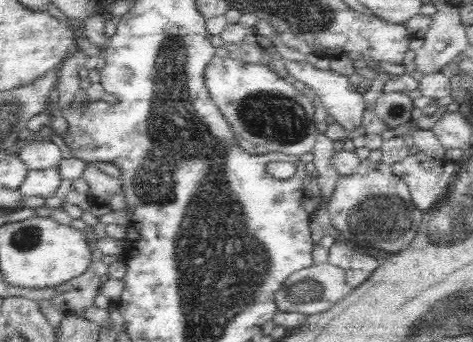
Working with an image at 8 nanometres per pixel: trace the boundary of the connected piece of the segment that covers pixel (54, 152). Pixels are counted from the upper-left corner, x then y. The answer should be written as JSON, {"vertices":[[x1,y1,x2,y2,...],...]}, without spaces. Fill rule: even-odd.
{"vertices":[[51,140,31,141,23,146,17,153,28,171,43,171,58,167,61,158,61,150]]}

